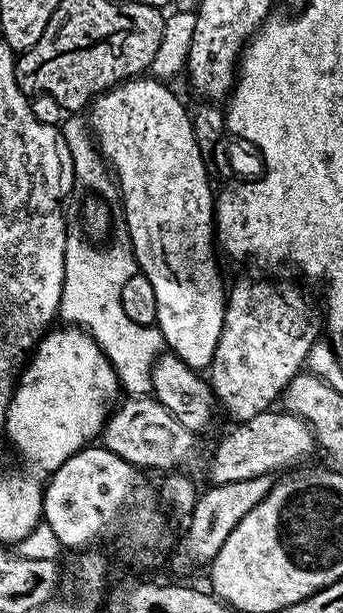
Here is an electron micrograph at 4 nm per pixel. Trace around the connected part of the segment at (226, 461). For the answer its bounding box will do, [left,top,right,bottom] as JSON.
[208,409,314,484]

